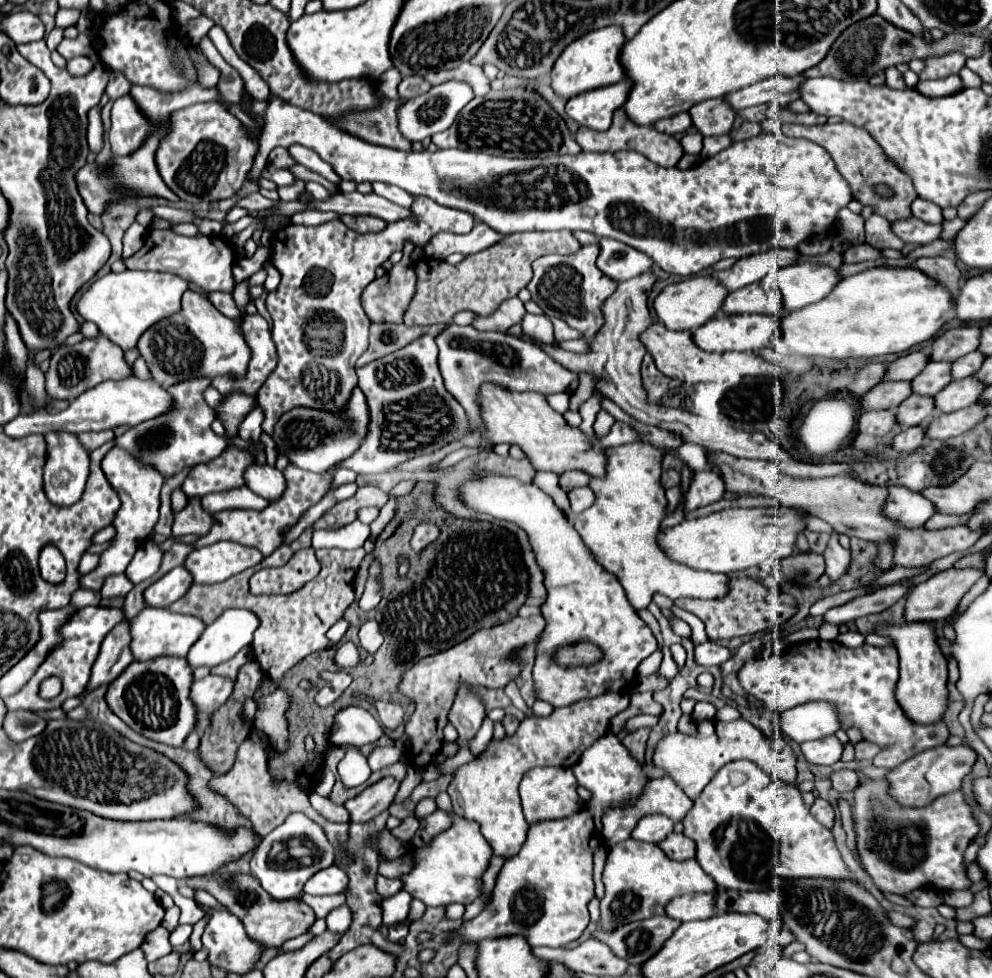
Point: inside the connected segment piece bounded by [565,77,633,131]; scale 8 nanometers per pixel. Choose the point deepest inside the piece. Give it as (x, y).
(594, 109)

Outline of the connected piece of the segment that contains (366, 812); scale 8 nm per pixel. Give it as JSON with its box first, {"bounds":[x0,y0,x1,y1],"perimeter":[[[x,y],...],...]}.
{"bounds":[345,777,399,823],"perimeter":[[[383,777],[381,781],[369,785],[363,793],[359,793],[357,797],[345,803],[351,821],[361,823],[383,813],[393,803],[397,789],[399,789],[399,781],[393,777]]]}

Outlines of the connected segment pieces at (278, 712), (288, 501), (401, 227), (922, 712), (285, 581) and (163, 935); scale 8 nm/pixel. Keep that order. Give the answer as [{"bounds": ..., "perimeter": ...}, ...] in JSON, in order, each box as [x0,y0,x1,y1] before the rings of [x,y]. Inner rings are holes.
[{"bounds":[253,687,291,751],"perimeter":[[[283,687],[261,697],[261,701],[257,703],[255,721],[253,721],[255,729],[269,737],[273,749],[281,749],[281,751],[287,749],[287,745],[289,745],[289,733],[287,733],[289,727],[287,727],[285,713],[287,713],[287,709],[289,709],[287,705],[291,701],[287,701],[287,699],[291,699],[291,697]]]},{"bounds":[193,463,337,557],"perimeter":[[[289,463],[283,469],[285,491],[283,491],[283,495],[279,499],[269,501],[269,505],[263,511],[241,509],[241,511],[221,511],[221,513],[215,513],[211,531],[205,537],[199,537],[193,543],[193,547],[205,547],[205,545],[211,545],[211,543],[217,543],[217,541],[237,541],[241,545],[259,549],[265,557],[271,555],[277,547],[283,545],[285,533],[301,519],[301,515],[327,495],[327,491],[331,489],[335,471],[337,469],[331,467],[325,473],[309,473],[309,471],[303,471],[303,469],[295,467],[293,463]]]},{"bounds":[211,197,475,435],"perimeter":[[[415,197],[411,211],[413,217],[409,221],[389,223],[385,231],[369,235],[351,231],[339,219],[327,221],[317,227],[305,227],[303,237],[307,239],[309,245],[301,245],[301,225],[287,225],[279,229],[279,233],[277,231],[273,233],[271,261],[281,273],[279,289],[267,295],[267,309],[273,319],[273,339],[267,321],[259,313],[245,315],[241,323],[243,329],[241,335],[251,349],[247,373],[243,377],[227,375],[211,379],[211,385],[221,395],[228,395],[231,391],[239,389],[245,389],[245,393],[259,391],[259,405],[265,411],[263,421],[265,433],[273,435],[273,427],[279,421],[279,417],[295,407],[309,407],[335,413],[339,409],[343,411],[343,407],[349,403],[351,391],[357,385],[355,361],[367,349],[371,325],[369,317],[361,307],[361,293],[375,279],[377,267],[381,267],[393,251],[403,249],[405,239],[411,239],[415,245],[425,247],[429,239],[439,231],[469,233],[475,225],[475,217],[471,213],[441,207],[429,197]],[[347,301],[351,301],[351,305],[347,305]],[[327,311],[335,314],[339,325],[343,325],[343,333],[339,333],[339,349],[335,349],[331,357],[323,357],[323,385],[321,385],[321,325],[315,325],[313,318],[317,313]],[[273,341],[277,345],[277,351],[273,349]]]},{"bounds":[877,623,949,725],"perimeter":[[[905,623],[899,627],[877,627],[879,635],[891,637],[899,657],[901,657],[901,677],[897,681],[895,699],[907,719],[919,723],[919,725],[933,725],[941,721],[947,703],[949,703],[949,691],[947,691],[947,659],[943,653],[939,653],[939,645],[935,645],[935,631],[931,623]]]},{"bounds":[249,549,321,593],"perimeter":[[[301,549],[297,551],[283,567],[271,567],[257,571],[249,585],[251,593],[295,593],[305,583],[315,579],[321,571],[321,565],[315,557],[315,549]]]},{"bounds":[141,927,171,961],"perimeter":[[[159,927],[159,929],[151,931],[151,933],[147,935],[147,941],[143,941],[141,949],[143,949],[147,961],[157,961],[157,959],[169,955],[169,953],[171,953],[169,931],[167,931],[165,927]]]}]

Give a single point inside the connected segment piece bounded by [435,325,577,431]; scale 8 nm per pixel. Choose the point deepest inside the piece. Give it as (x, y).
(466, 356)

